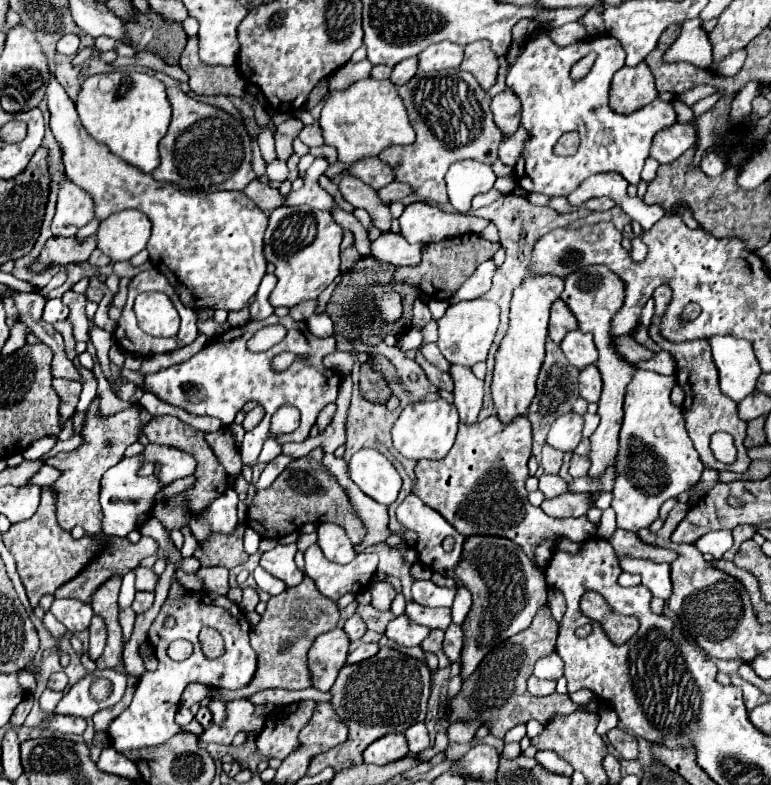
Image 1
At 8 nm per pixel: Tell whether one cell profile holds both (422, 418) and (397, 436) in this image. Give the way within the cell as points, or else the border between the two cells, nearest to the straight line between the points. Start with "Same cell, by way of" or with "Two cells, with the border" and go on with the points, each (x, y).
Same cell, by way of (411, 427)

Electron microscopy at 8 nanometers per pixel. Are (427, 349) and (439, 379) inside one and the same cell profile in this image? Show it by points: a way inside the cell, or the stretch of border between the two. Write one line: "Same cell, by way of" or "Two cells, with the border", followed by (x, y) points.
Two cells, with the border (419, 350), (424, 355), (424, 358), (426, 360), (429, 360), (430, 364), (433, 364), (437, 369), (440, 369), (442, 372), (448, 371)

